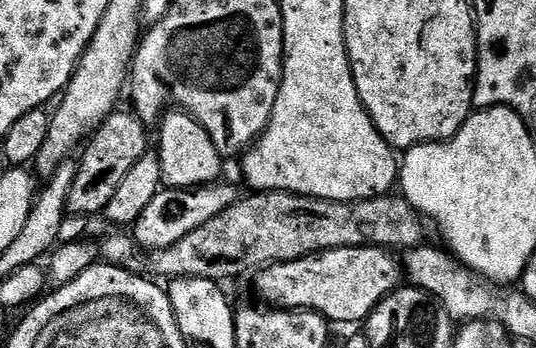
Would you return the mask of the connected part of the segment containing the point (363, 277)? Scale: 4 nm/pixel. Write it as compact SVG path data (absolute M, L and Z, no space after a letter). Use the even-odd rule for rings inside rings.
M347 246L322 250L298 260L276 262L255 271L261 303L281 310L314 310L329 323L367 323L378 304L402 286L402 262L379 246Z

